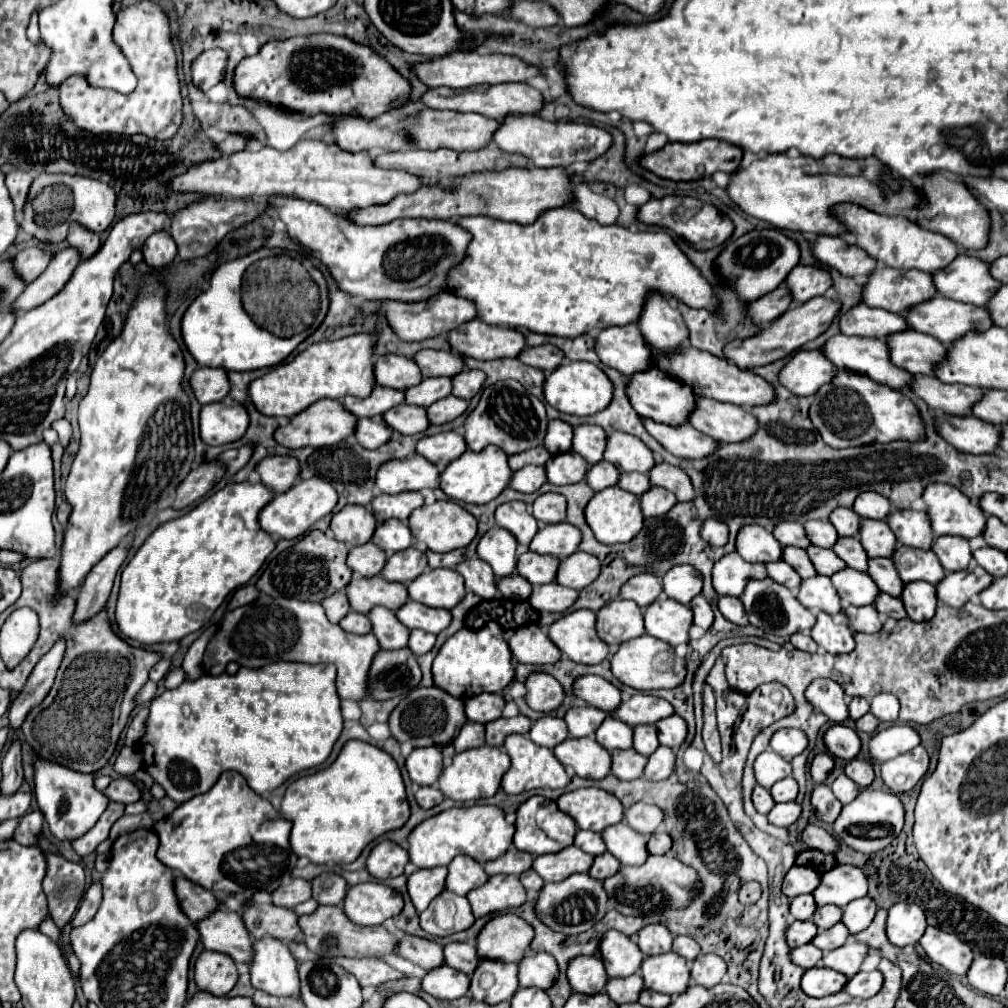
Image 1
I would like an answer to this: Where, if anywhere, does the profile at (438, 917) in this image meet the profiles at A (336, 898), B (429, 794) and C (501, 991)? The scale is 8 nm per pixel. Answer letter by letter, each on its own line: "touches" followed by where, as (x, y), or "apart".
A: apart
B: apart
C: apart

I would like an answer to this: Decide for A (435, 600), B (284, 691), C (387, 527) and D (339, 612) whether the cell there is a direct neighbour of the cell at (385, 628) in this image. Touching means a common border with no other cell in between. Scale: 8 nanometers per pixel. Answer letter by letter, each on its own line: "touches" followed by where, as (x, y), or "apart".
A: apart
B: apart
C: apart
D: apart

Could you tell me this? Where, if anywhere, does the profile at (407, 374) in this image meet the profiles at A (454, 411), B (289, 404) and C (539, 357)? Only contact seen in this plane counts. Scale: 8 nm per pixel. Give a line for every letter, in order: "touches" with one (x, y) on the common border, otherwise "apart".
A: apart
B: touches (373, 370)
C: apart

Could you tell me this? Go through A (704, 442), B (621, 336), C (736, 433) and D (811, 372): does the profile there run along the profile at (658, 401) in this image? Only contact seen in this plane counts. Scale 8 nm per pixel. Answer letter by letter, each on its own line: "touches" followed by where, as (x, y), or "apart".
A: touches (664, 422)
B: touches (642, 371)
C: touches (693, 410)
D: apart

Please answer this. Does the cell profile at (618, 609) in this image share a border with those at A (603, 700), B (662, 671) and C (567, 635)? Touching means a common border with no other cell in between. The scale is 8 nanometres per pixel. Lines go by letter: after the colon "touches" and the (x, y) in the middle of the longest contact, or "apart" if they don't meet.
A: apart
B: touches (630, 638)
C: touches (598, 633)

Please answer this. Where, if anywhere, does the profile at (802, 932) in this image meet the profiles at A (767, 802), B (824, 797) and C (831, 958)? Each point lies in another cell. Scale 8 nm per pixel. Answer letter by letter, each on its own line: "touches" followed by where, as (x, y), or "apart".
A: apart
B: apart
C: apart

